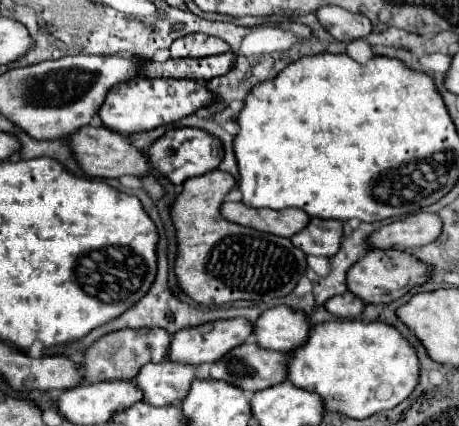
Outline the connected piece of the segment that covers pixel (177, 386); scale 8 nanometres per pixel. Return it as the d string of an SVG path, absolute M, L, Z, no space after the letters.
M161 361L143 365L141 373L135 377L137 387L143 389L143 399L155 407L181 403L187 397L191 383L195 381L195 365Z

